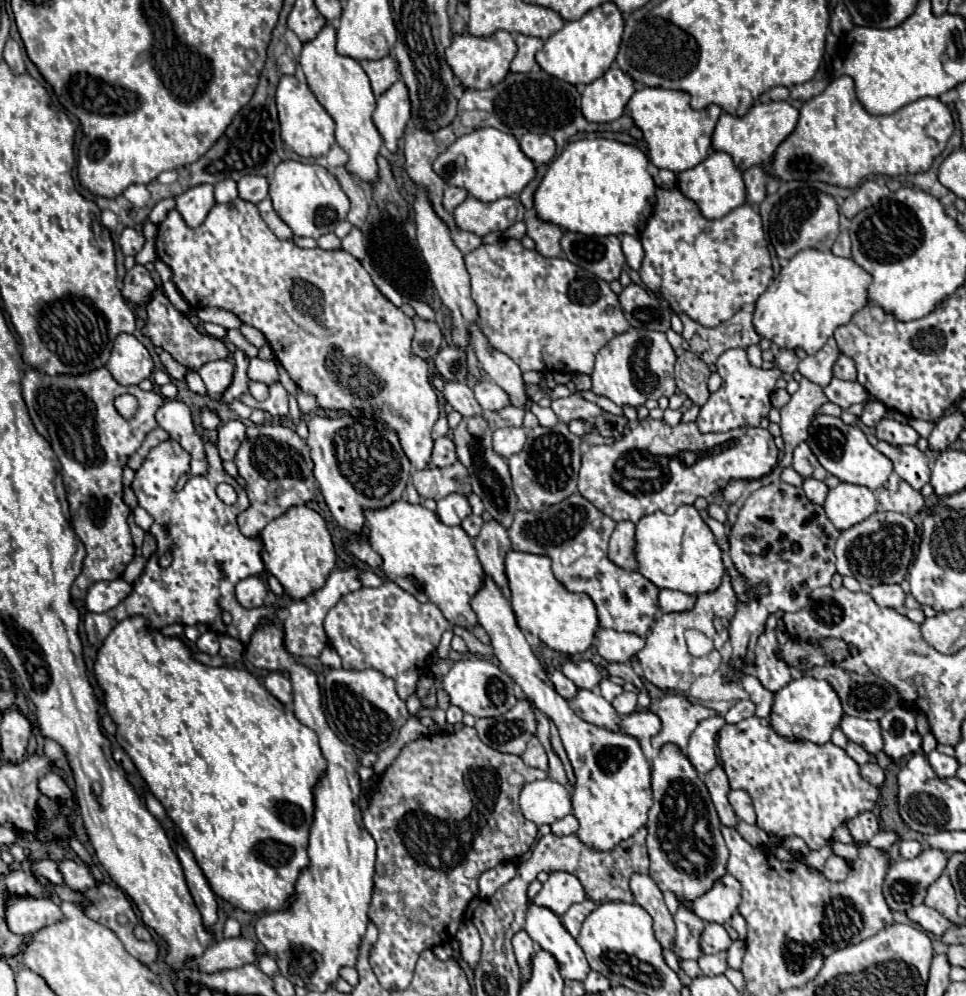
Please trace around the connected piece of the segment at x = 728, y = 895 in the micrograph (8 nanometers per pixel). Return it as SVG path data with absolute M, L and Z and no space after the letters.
M723 875L709 893L699 897L691 907L709 923L729 923L741 903L741 883L733 875Z

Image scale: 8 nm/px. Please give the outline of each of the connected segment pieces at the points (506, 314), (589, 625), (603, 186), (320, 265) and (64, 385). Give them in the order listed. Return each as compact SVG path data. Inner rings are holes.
M517 239L481 245L479 249L465 255L465 265L471 275L471 293L479 307L479 327L483 335L493 349L509 355L521 371L565 371L591 375L597 351L605 347L615 335L629 329L619 305L619 297L609 289L607 281L563 257L547 259L537 251L525 249Z
M509 551L505 565L507 565L509 589L513 595L511 599L513 613L517 617L517 625L523 631L537 635L547 647L567 655L583 653L593 645L595 633L599 629L599 617L595 605L589 595L571 593L565 589L561 581L555 579L549 557Z
M613 139L569 143L549 165L533 195L537 217L581 235L639 235L649 213L653 213L655 201L655 181L647 165L647 157L637 147Z
M243 199L213 205L197 229L187 227L177 211L169 211L159 225L155 249L159 259L171 267L173 283L191 307L219 307L237 315L241 323L259 329L271 345L275 359L301 391L317 399L319 407L325 411L357 409L365 415L379 417L397 431L401 447L415 469L429 465L433 451L431 429L439 417L439 403L429 381L427 361L411 353L409 339L415 333L415 325L411 317L405 317L399 307L381 295L369 273L353 255L343 249L303 249L293 241L277 239L261 219L257 205ZM327 315L343 315L343 323Z
M105 367L93 369L89 373L79 373L79 375L47 375L47 373L41 373L39 369L27 369L27 373L21 379L21 385L23 385L23 399L27 403L27 409L29 409L29 415L33 419L37 433L49 441L49 445L53 447L53 451L61 463L67 499L69 499L69 507L71 507L73 529L87 551L83 565L81 565L81 575L75 579L75 583L71 587L71 599L83 601L87 589L93 583L119 579L123 575L125 567L133 559L133 541L131 541L131 533L127 527L127 515L131 513L131 509L123 503L121 473L123 473L123 467L127 465L127 459L141 447L145 435L157 427L155 411L163 403L163 397L153 391L143 391L137 385L125 387L125 385L117 383ZM121 393L131 393L139 401L139 411L129 421L123 419L113 405L113 399Z

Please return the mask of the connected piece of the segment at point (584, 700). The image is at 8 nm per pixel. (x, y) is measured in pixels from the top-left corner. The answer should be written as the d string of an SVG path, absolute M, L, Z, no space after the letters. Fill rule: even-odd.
M579 689L579 693L575 695L573 701L569 701L569 705L587 723L593 723L593 725L609 729L609 731L619 731L621 715L599 693Z

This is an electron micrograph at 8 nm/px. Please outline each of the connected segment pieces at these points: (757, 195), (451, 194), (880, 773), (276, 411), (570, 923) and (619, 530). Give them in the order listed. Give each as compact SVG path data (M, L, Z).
M751 167L743 171L743 181L745 181L747 203L759 205L765 199L765 183L767 183L765 171L761 167Z
M447 187L445 193L443 193L443 205L445 209L453 211L459 203L463 203L467 197L467 191L465 189L459 189L459 187Z
M865 763L861 767L861 775L875 787L881 787L885 781L885 771L877 763Z
M273 383L269 387L267 401L258 402L250 394L242 395L239 401L251 408L269 411L273 417L287 417L287 413L289 413L289 395L281 383Z
M585 899L585 901L581 901L581 903L571 905L569 911L563 915L563 925L565 925L565 929L567 929L573 937L577 937L577 935L579 935L579 929L581 929L581 923L585 921L585 917L587 917L595 907L597 907L597 905L595 905L591 899Z
M619 521L609 541L609 559L625 571L637 571L637 557L633 557L635 525L631 521Z

